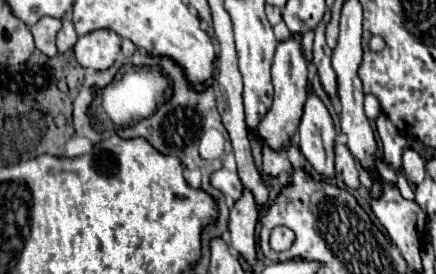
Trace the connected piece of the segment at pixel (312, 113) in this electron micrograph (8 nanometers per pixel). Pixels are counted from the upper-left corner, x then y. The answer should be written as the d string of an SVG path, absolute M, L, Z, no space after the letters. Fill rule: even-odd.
M313 90L307 92L307 102L299 124L299 138L301 154L311 162L311 166L323 176L333 176L335 128L329 110Z

